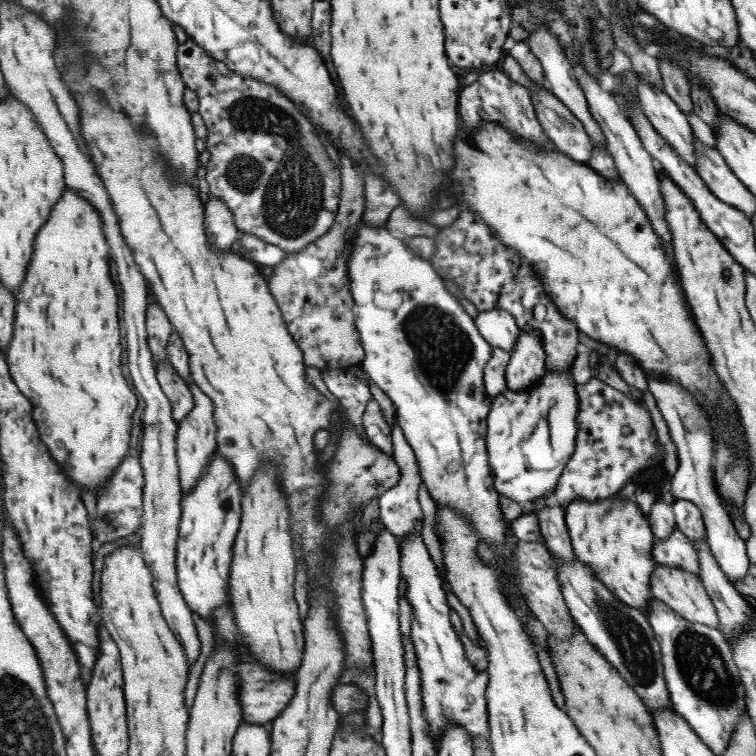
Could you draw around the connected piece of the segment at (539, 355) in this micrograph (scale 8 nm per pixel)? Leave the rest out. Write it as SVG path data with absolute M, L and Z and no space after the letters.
M521 331L511 360L507 365L506 380L513 391L537 388L547 374L547 351L543 347L543 335L537 331Z

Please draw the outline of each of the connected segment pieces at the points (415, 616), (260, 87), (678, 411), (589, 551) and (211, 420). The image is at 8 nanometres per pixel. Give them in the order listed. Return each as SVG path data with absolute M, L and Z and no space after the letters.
M411 533L405 535L400 542L401 545L401 570L404 583L403 596L412 605L411 637L415 644L419 669L421 669L421 691L423 691L423 707L425 715L430 723L431 735L435 741L437 750L441 749L443 741L443 731L448 724L461 724L471 733L471 738L475 740L477 735L485 735L491 741L490 713L487 710L487 691L490 688L490 673L488 670L479 672L477 668L466 656L466 648L462 638L458 634L458 629L451 624L451 606L447 602L447 592L443 590L443 577L439 574L439 568L435 560L431 560L429 548L423 540L421 533Z
M188 37L178 49L178 67L183 81L199 95L198 113L206 124L206 149L210 153L206 180L213 196L225 201L235 213L238 230L295 254L326 236L338 216L342 172L337 170L335 160L331 160L323 136L315 132L315 124L277 86L233 72L225 62L200 48L193 38Z
M645 374L649 392L652 394L661 418L667 426L669 440L675 444L677 457L676 470L671 478L671 494L674 500L692 502L701 514L705 526L706 543L728 580L741 580L747 575L749 559L746 555L744 540L735 532L735 528L717 496L712 482L711 466L714 458L714 443L709 430L708 418L690 394L678 385L659 379L659 376Z
M617 494L595 501L577 497L565 511L574 557L583 561L619 601L640 610L645 617L646 603L651 598L648 592L651 571L657 565L651 552L655 536L635 501L620 498Z
M191 378L188 385L191 392L194 393L195 408L183 422L179 423L179 432L177 438L178 446L178 464L180 466L180 479L183 485L183 496L187 495L197 483L203 478L203 471L207 469L211 455L218 449L217 442L217 423L215 423L215 403L213 399L207 396L203 389L199 387Z

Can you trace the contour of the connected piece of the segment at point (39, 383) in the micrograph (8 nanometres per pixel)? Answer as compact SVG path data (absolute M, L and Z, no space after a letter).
M66 187L63 198L51 211L51 218L47 219L34 243L34 258L26 282L16 296L15 332L7 354L14 382L25 396L31 396L31 402L35 404L35 420L45 444L85 492L99 492L127 452L133 451L132 432L137 410L137 396L121 370L121 296L111 274L111 248L101 218L101 213L90 200Z

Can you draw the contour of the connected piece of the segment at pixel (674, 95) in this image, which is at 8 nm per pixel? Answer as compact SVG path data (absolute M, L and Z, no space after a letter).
M665 57L665 59L659 60L658 70L661 74L663 92L677 104L681 113L688 114L691 112L692 103L689 94L691 84L687 81L683 67L679 67L679 63L671 63Z

